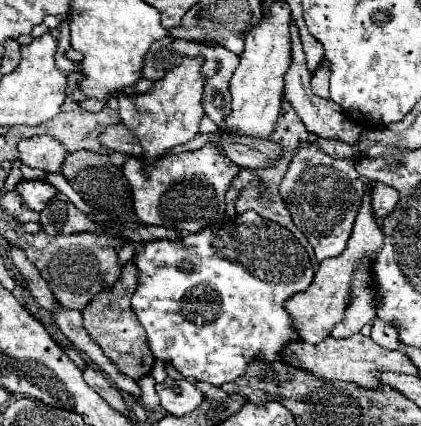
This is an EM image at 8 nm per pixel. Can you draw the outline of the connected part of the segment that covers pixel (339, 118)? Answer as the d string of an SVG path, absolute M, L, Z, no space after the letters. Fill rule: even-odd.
M291 18L291 54L293 54L293 60L291 60L291 66L285 74L285 100L295 108L295 112L299 114L299 118L303 120L303 124L307 126L309 132L313 132L315 136L321 136L321 138L337 138L337 140L343 140L347 144L355 144L359 140L359 134L361 134L361 126L357 122L353 122L349 118L349 114L345 114L339 104L335 104L333 100L325 100L325 98L319 98L311 92L311 72L307 70L307 64L305 64L305 54L303 54L303 48L301 48L301 40L299 40L299 30L297 30L297 24L295 20Z

